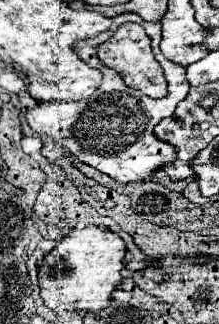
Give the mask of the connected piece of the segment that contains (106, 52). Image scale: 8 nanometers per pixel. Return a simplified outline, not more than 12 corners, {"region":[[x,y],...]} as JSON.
{"region":[[139,24],[121,26],[97,48],[129,88],[167,94],[151,38]]}

